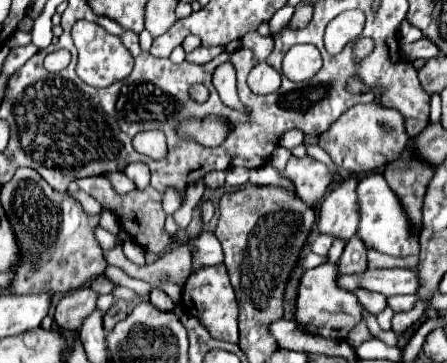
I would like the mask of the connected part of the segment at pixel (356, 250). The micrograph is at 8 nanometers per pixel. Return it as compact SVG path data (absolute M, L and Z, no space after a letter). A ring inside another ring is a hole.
M355 235L347 241L345 251L339 259L339 273L343 275L359 275L367 269L367 247L365 243Z

